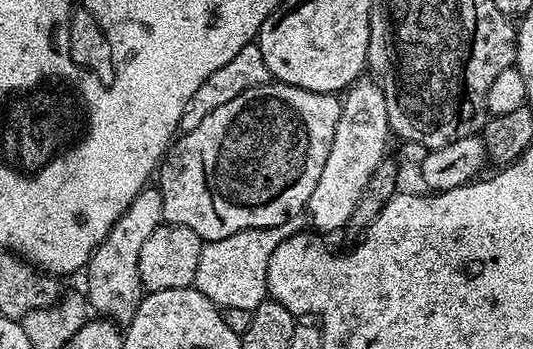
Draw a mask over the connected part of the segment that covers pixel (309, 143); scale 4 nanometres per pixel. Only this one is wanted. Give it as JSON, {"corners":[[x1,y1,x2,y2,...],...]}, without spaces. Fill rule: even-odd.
{"corners":[[270,82,255,86,239,98,231,98,195,130,176,137,159,165,159,187,163,198,162,221,195,230,202,242,227,238,248,228,269,228,306,211,311,190,323,174,335,126,339,126,341,100,327,92,312,92,290,84]]}

